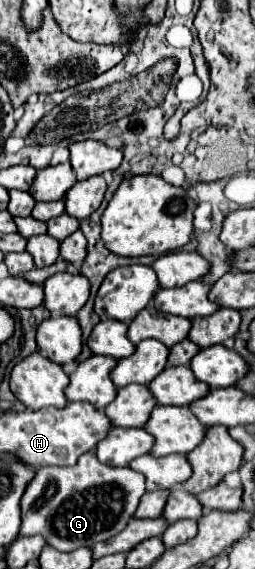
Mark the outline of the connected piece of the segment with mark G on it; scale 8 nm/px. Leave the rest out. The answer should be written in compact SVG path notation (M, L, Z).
M94 450L86 452L78 464L66 466L66 468L38 468L34 480L28 484L24 496L22 496L22 536L34 536L42 534L50 546L62 552L72 552L82 546L94 546L96 542L104 542L110 536L116 536L126 528L126 524L134 518L134 512L138 508L138 502L142 494L146 492L146 478L124 466L114 468L108 464L102 464L96 460Z

